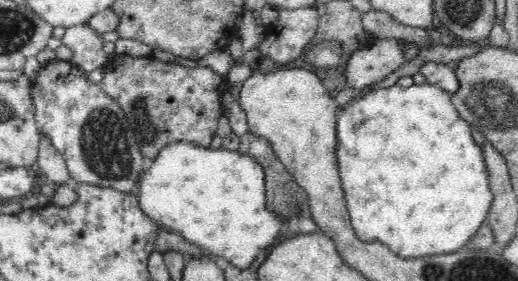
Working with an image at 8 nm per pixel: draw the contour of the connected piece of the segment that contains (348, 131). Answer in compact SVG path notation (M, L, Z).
M394 84L369 90L358 97L346 108L336 111L336 166L341 176L341 186L344 192L346 207L353 226L354 234L361 242L384 243L393 253L402 258L421 258L429 255L445 255L463 249L464 245L476 234L479 226L486 221L486 213L492 202L490 193L489 176L486 174L482 148L478 146L473 137L468 123L462 121L453 107L451 94L439 86L427 84L412 84L409 87L400 87Z

